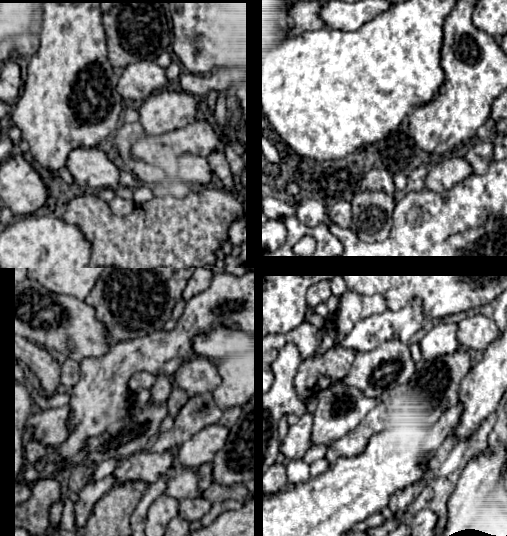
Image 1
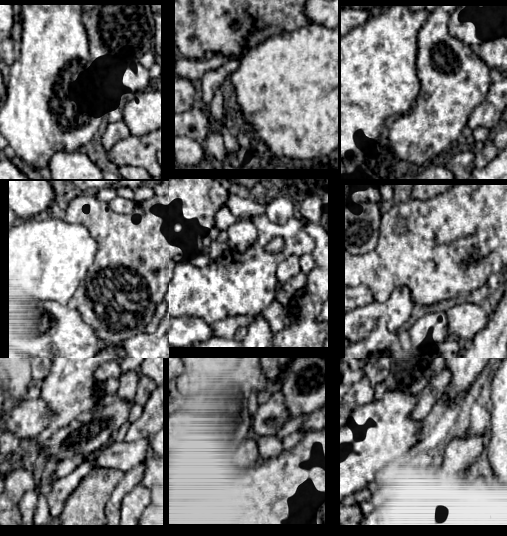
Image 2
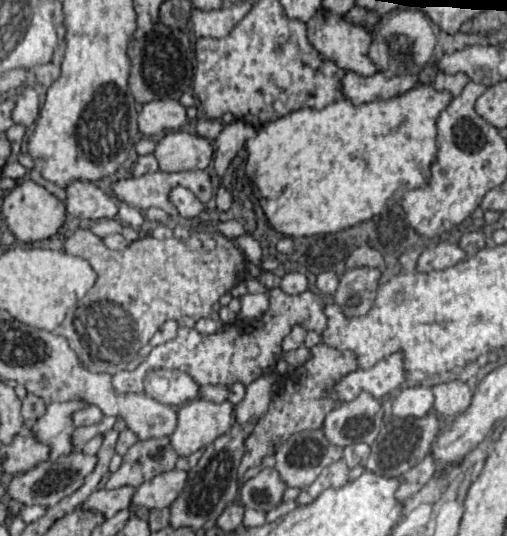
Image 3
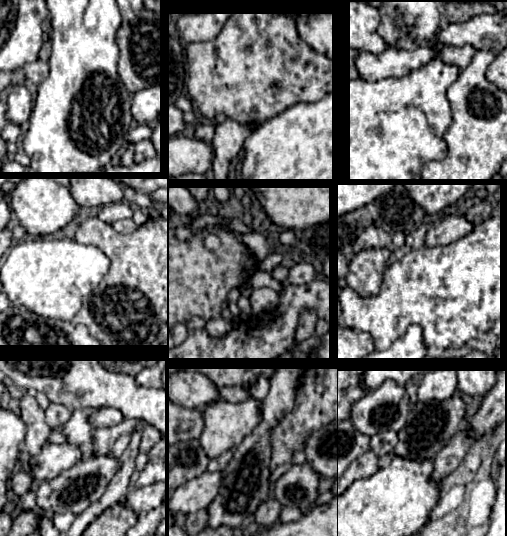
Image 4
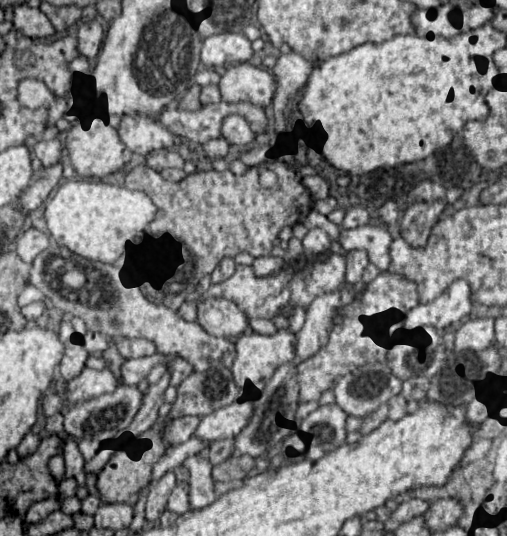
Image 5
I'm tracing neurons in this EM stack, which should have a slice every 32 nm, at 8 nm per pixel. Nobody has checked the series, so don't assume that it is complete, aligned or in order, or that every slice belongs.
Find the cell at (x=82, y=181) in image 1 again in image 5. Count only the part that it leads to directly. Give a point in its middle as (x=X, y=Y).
(x=141, y=135)

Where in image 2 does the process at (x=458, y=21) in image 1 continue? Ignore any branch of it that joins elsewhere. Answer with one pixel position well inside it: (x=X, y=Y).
(x=453, y=81)

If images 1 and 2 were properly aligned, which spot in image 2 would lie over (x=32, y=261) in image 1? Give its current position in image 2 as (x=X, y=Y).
(x=36, y=263)

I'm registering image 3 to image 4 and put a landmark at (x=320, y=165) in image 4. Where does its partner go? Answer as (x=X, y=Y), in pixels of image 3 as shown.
(x=321, y=171)

